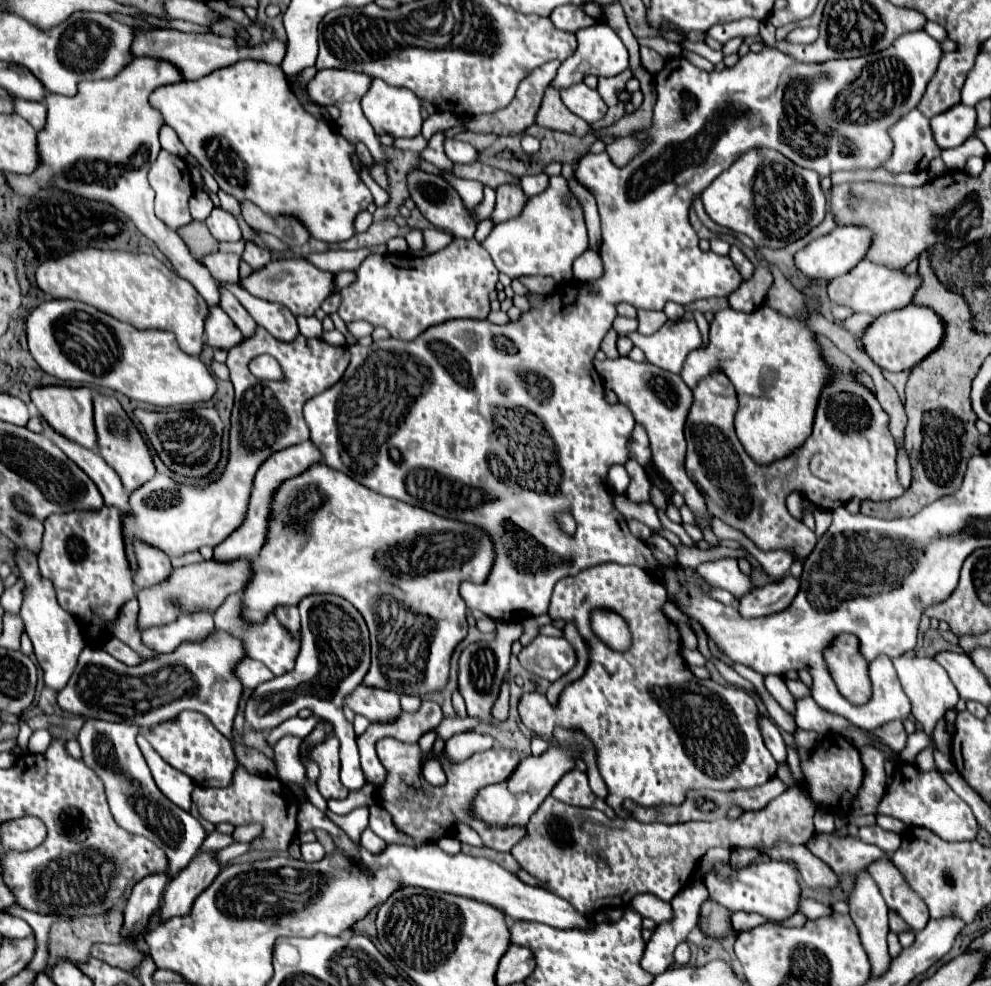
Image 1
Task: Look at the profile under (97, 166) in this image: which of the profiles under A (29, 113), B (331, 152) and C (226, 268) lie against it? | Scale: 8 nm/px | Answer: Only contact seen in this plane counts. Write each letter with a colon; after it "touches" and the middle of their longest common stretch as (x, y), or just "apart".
A: touches (45, 120)
B: touches (153, 91)
C: touches (209, 272)

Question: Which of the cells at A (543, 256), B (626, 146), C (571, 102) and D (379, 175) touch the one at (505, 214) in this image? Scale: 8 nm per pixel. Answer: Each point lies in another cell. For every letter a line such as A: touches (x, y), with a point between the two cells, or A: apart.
A: touches (513, 217)
B: apart
C: apart
D: apart

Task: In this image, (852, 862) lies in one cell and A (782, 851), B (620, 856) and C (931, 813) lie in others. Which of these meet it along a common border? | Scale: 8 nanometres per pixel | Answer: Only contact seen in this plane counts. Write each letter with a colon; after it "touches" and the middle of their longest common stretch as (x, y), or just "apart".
A: touches (820, 859)
B: touches (809, 837)
C: apart

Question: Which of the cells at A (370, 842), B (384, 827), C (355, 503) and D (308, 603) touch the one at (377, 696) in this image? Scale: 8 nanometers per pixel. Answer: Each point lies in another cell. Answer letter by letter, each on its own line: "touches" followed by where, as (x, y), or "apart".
A: apart
B: apart
C: touches (381, 688)
D: touches (350, 693)

